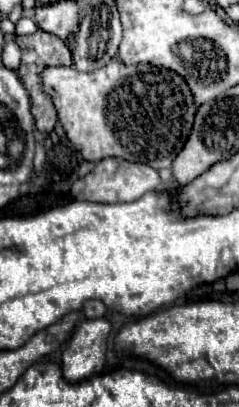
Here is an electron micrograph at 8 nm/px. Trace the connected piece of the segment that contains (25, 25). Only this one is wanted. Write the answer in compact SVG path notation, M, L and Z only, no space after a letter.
M22 16L18 22L16 22L16 34L34 34L38 30L36 22L32 18L26 18Z

